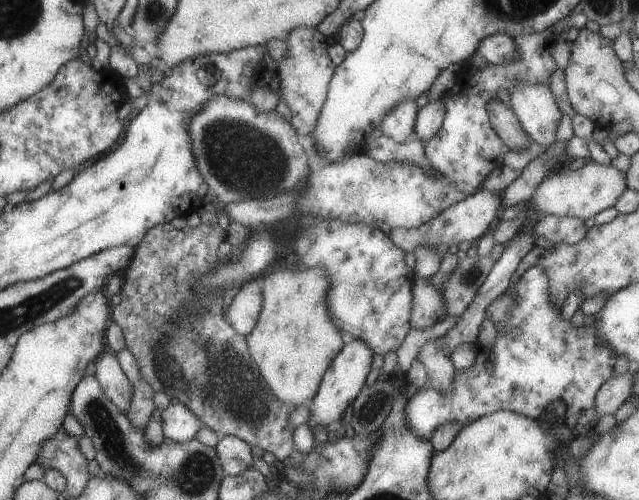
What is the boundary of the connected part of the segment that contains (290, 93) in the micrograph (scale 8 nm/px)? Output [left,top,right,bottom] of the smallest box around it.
[278,26,336,137]

